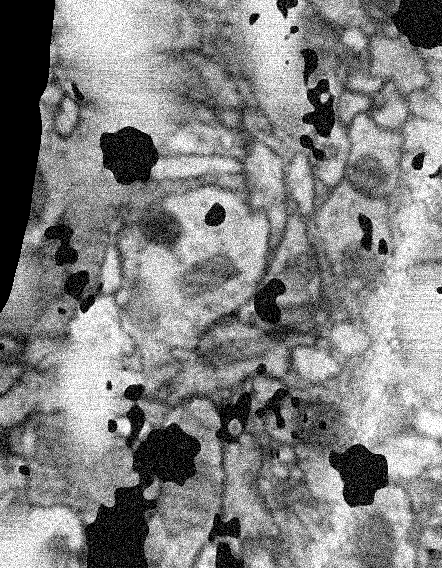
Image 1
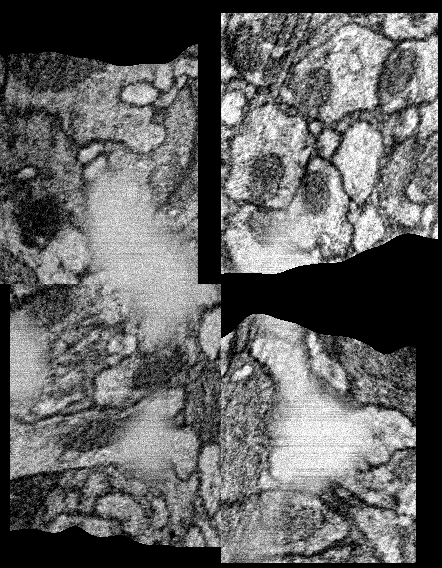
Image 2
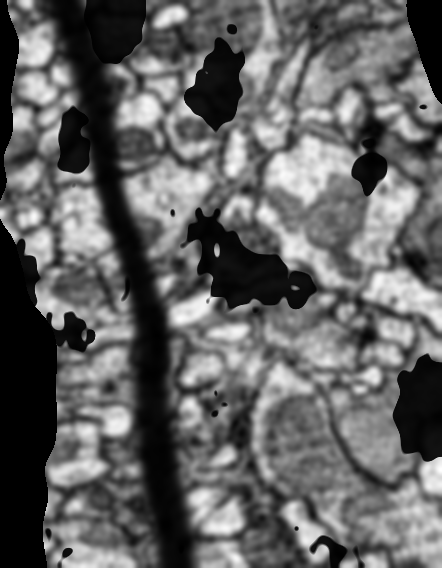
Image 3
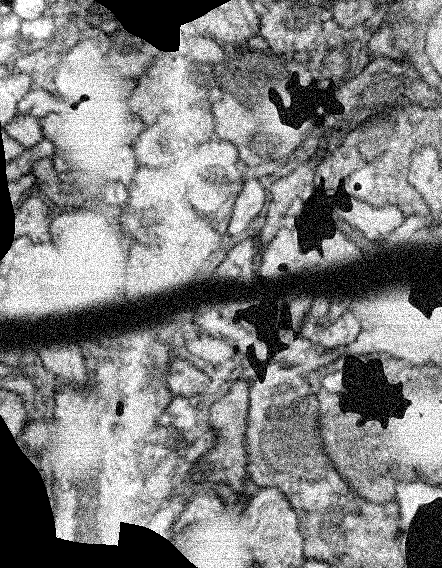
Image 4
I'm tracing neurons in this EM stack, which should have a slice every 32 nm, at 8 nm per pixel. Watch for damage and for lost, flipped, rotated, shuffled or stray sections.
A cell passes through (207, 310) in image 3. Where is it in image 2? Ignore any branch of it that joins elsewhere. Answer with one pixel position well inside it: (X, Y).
(211, 333)

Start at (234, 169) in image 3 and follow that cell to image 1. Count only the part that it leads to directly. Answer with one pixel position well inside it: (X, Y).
(301, 184)

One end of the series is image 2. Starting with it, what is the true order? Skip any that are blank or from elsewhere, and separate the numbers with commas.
2, 1, 4, 3

